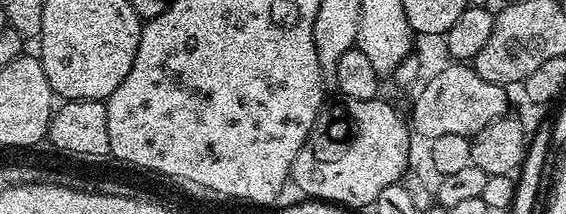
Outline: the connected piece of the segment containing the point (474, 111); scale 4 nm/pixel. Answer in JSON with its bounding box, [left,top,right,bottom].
[410,63,509,139]

